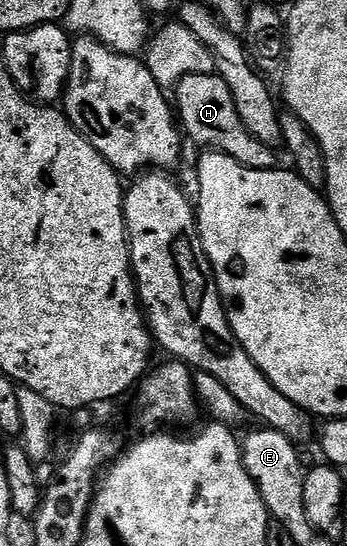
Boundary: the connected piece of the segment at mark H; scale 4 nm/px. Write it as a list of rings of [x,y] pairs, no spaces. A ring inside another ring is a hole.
[[[218,73],[185,75],[173,89],[173,105],[186,140],[194,141],[204,150],[229,155],[250,169],[276,168],[276,150],[262,145],[253,139],[253,135],[249,135],[249,131],[245,131],[237,115],[237,107],[233,107],[233,95],[229,87],[225,87],[225,79],[221,79]]]

